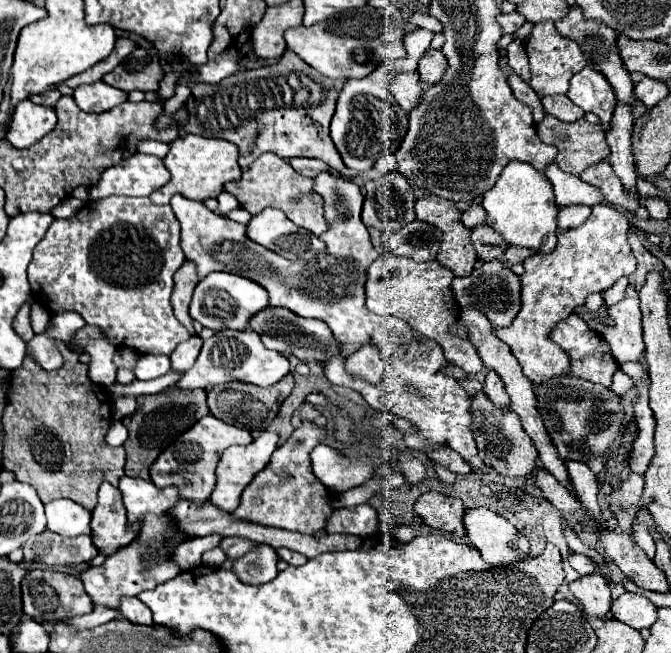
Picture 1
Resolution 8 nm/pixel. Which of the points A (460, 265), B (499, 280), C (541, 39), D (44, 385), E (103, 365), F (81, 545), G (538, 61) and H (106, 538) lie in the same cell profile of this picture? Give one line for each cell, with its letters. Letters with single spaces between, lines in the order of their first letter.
A
B
C G
D
E
F
H

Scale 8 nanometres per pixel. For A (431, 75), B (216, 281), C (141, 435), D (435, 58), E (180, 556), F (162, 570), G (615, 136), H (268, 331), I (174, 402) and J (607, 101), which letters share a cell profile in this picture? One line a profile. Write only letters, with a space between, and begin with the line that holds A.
A D
B
C I
E
F
G
H
J

